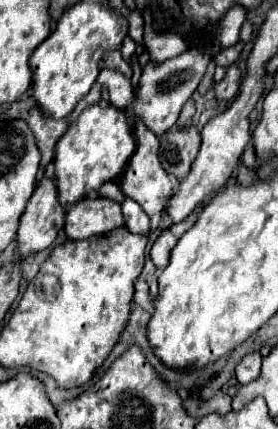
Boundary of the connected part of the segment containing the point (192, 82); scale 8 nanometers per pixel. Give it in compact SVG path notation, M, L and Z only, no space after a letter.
M183 52L177 58L165 62L149 60L141 72L139 86L135 90L135 98L131 104L131 112L139 116L145 122L145 126L153 130L157 136L161 136L161 132L171 130L177 124L181 106L193 96L193 92L201 84L209 60L211 56L207 52Z

